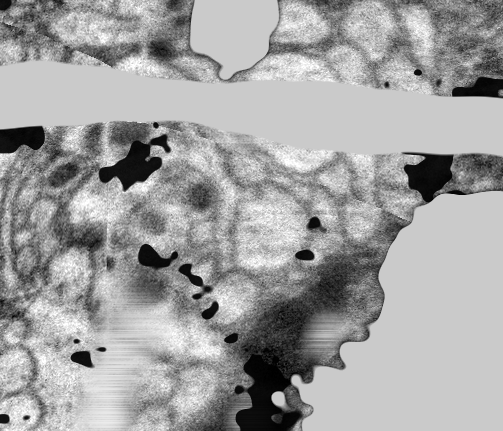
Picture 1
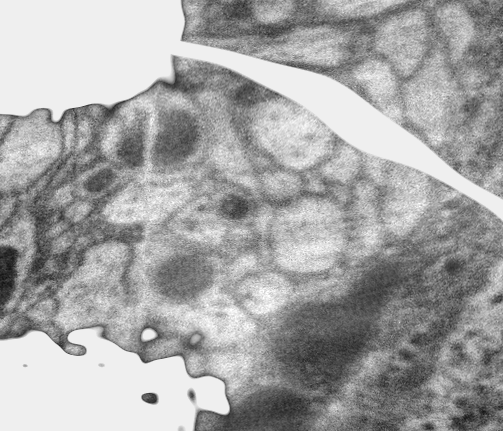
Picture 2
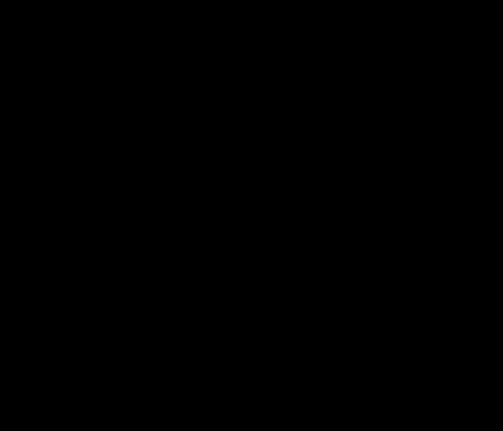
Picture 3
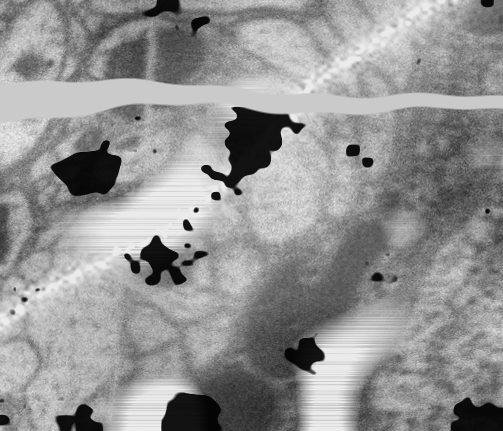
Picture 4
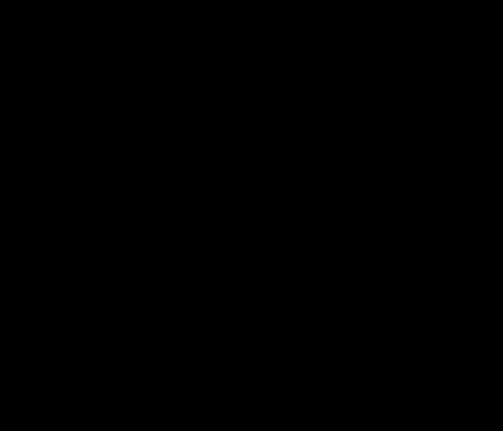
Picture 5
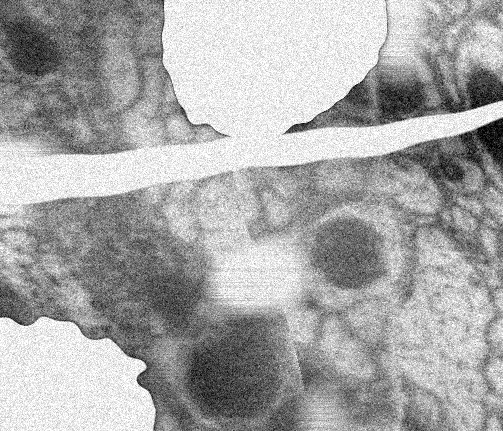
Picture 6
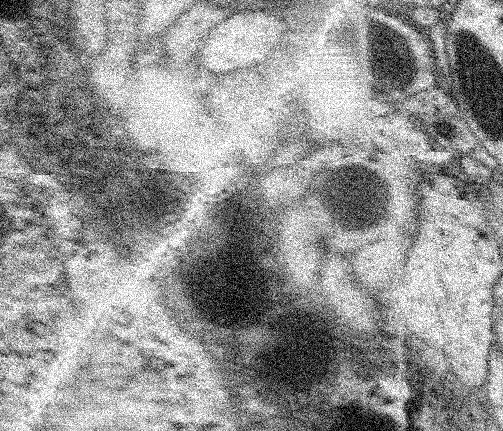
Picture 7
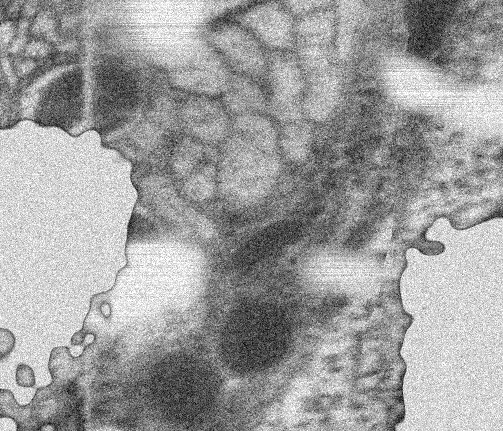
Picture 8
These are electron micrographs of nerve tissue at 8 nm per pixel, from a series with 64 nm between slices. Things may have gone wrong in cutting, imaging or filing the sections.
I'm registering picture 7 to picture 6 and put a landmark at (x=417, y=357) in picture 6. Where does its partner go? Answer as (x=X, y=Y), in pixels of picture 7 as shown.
(x=421, y=312)

